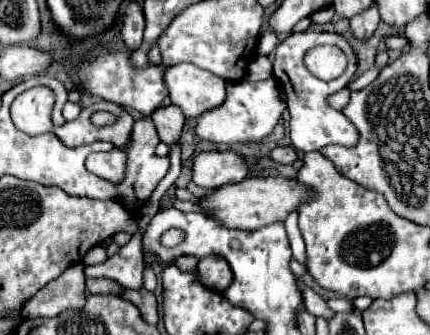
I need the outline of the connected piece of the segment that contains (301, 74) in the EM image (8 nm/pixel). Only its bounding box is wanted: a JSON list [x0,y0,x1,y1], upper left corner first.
[273,31,357,151]

